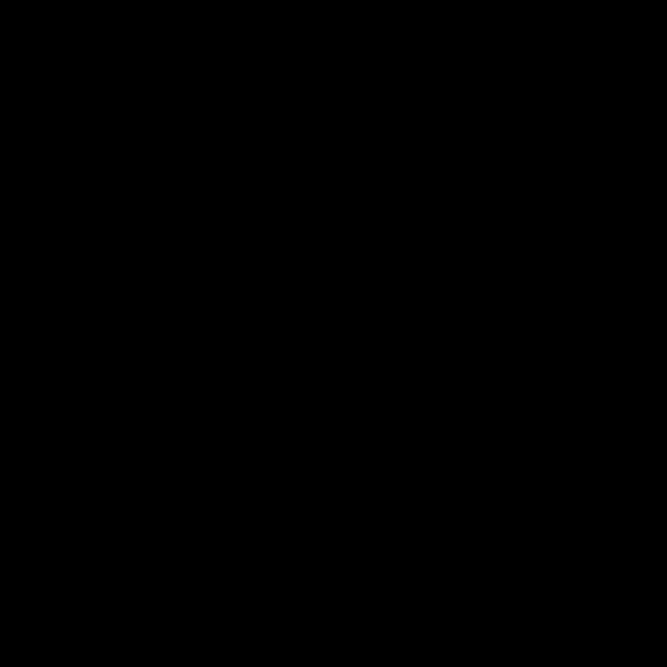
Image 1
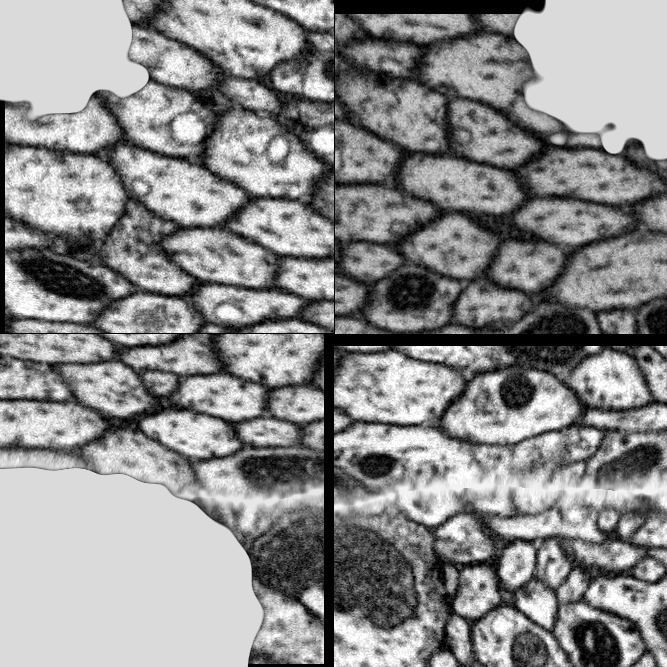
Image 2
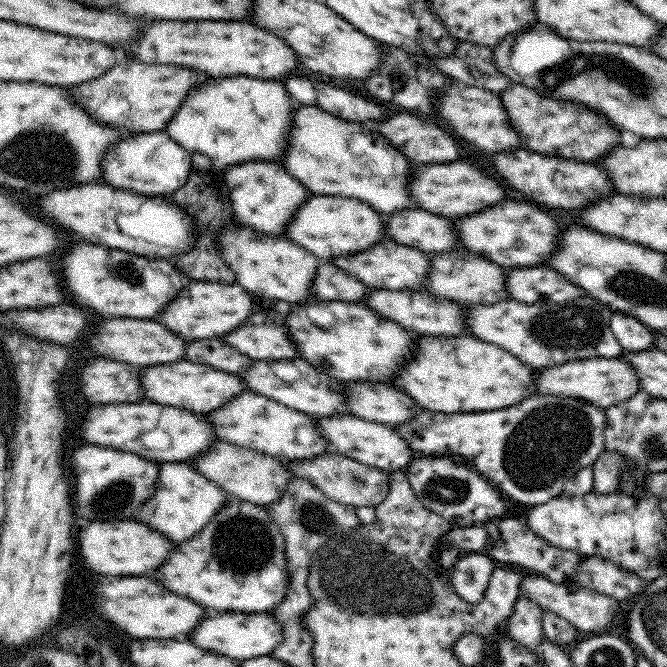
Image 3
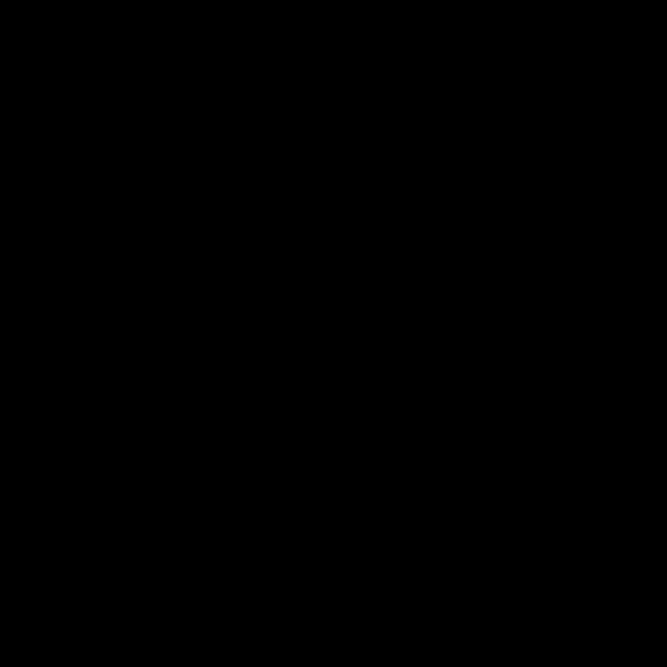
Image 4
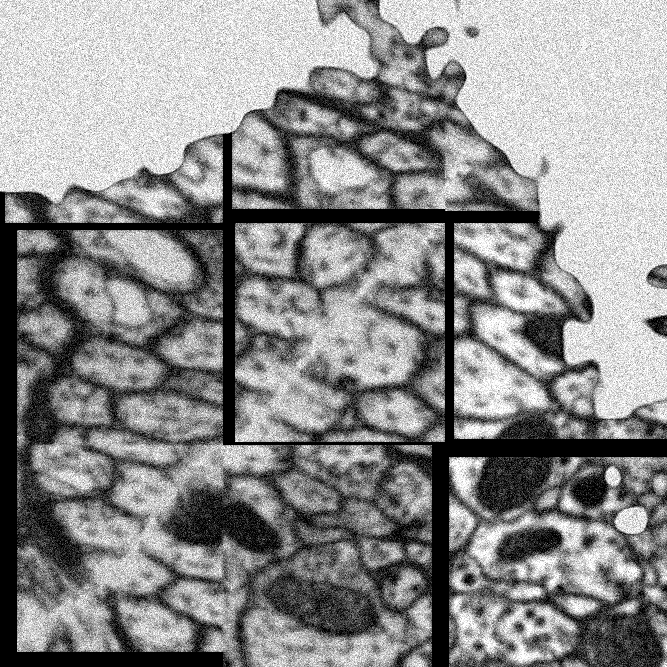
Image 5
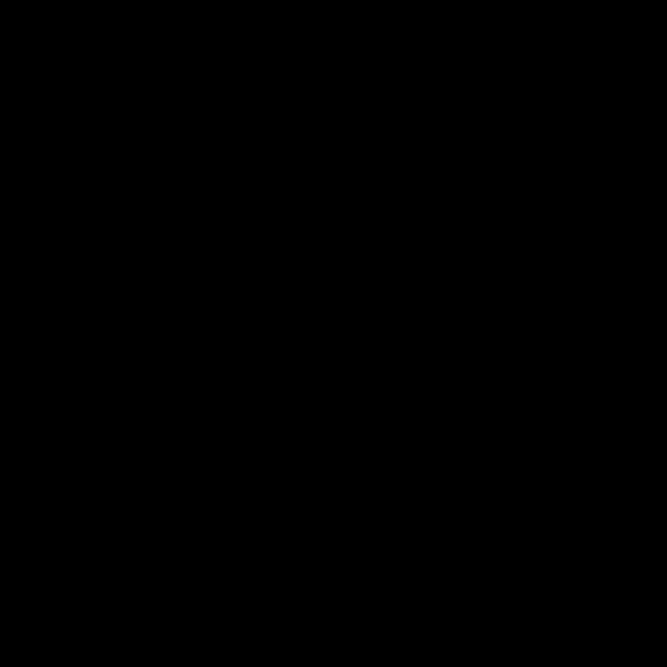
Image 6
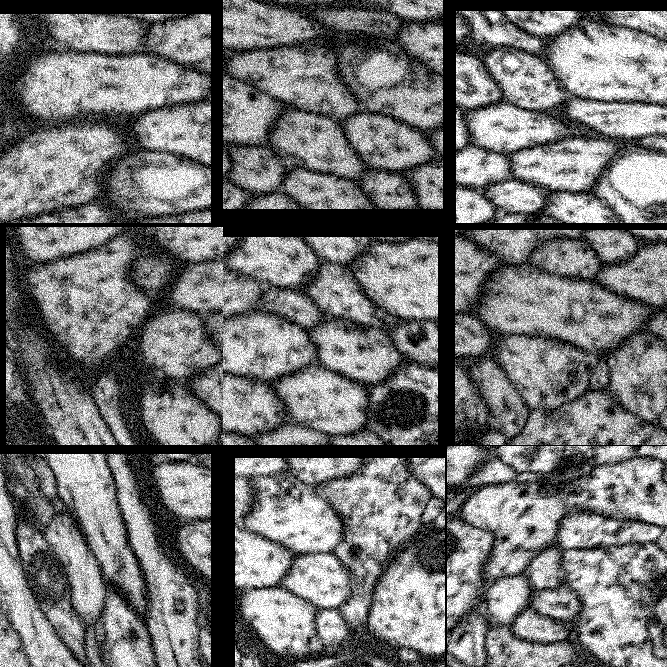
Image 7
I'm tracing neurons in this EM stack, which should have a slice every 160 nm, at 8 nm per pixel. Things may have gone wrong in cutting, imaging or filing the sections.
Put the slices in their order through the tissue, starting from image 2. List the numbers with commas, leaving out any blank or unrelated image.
2, 3, 5, 7

